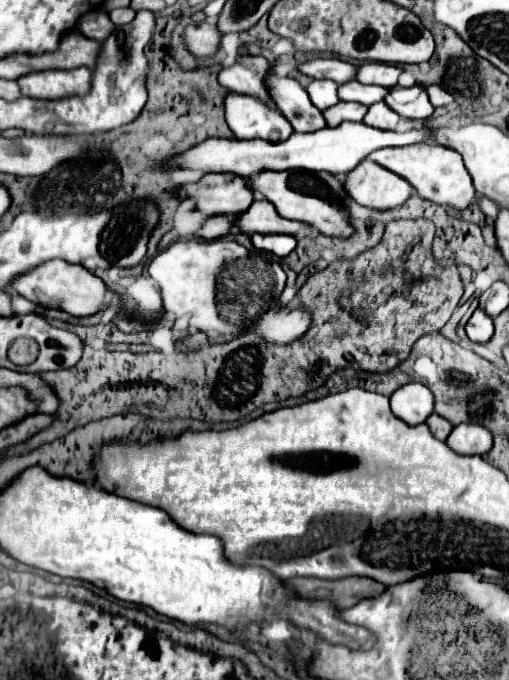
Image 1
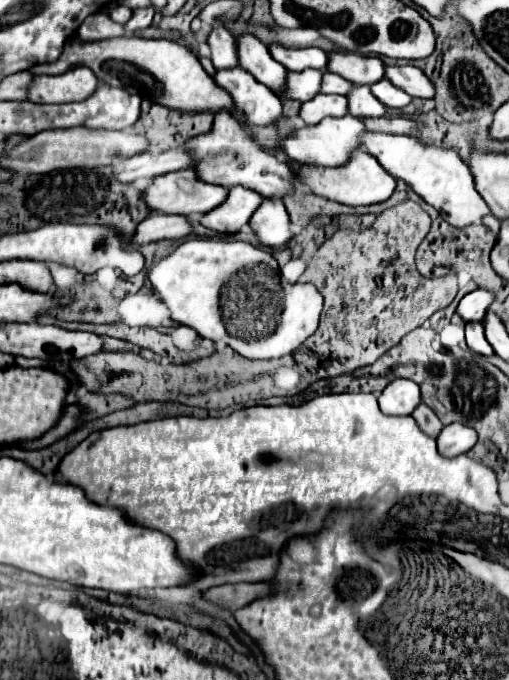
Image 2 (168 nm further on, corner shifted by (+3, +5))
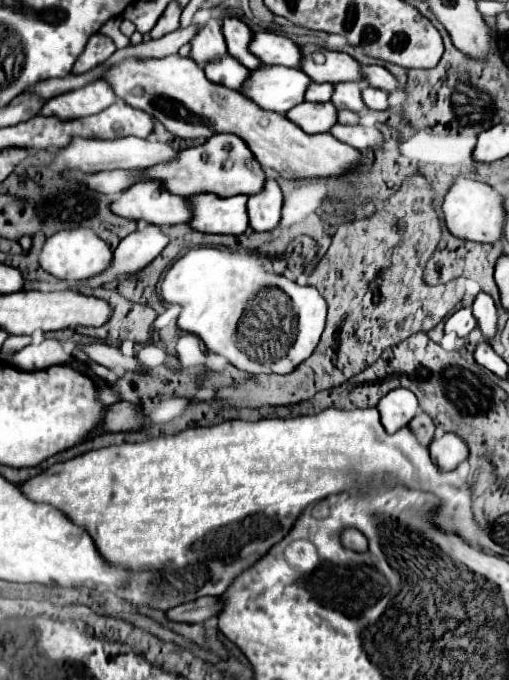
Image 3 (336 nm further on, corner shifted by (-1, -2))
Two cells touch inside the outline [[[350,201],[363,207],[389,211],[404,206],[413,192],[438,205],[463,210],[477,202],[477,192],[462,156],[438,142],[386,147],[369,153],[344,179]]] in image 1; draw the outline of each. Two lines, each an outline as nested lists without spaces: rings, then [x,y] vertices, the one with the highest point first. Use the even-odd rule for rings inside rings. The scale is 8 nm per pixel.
[[[438,142],[415,143],[405,147],[386,147],[372,151],[367,156],[370,161],[406,179],[421,198],[438,205],[451,206],[463,210],[477,202],[477,192],[462,156],[454,149]]]
[[[364,158],[344,179],[350,201],[363,207],[389,211],[404,206],[414,190],[396,173]]]

